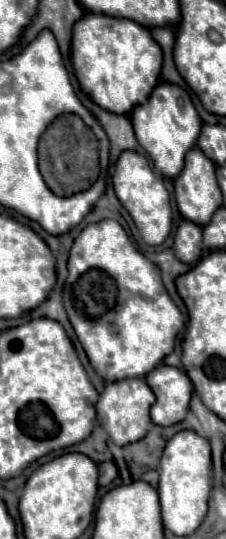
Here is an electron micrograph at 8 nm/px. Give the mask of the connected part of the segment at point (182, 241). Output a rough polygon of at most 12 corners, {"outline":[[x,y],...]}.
{"outline":[[182,221],[174,251],[182,263],[198,263],[202,227]]}

